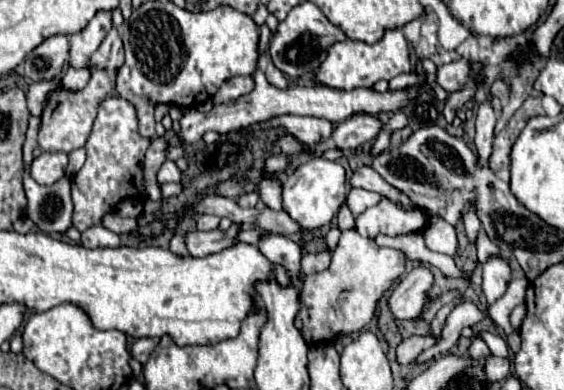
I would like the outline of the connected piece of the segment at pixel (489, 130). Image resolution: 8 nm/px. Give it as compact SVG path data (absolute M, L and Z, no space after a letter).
M490 97L480 105L478 115L476 115L476 149L478 149L478 165L488 165L490 155L492 155L492 141L494 141L494 125L496 117L490 107Z

